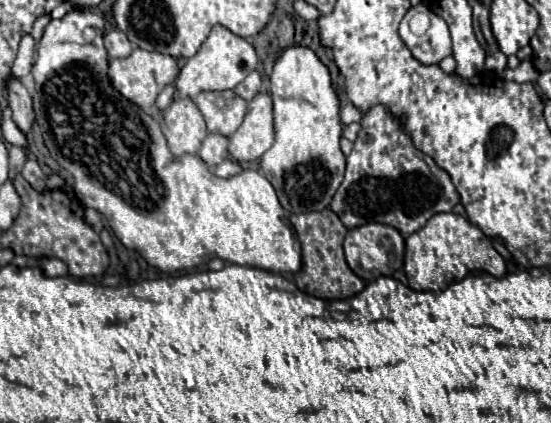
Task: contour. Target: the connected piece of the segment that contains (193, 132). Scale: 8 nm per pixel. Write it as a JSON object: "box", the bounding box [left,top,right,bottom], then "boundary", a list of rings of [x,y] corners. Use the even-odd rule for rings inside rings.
{"box":[163,97,207,155],"boundary":[[[175,97],[171,107],[163,113],[163,133],[173,155],[195,155],[201,149],[201,139],[207,135],[205,119],[191,99]]]}

